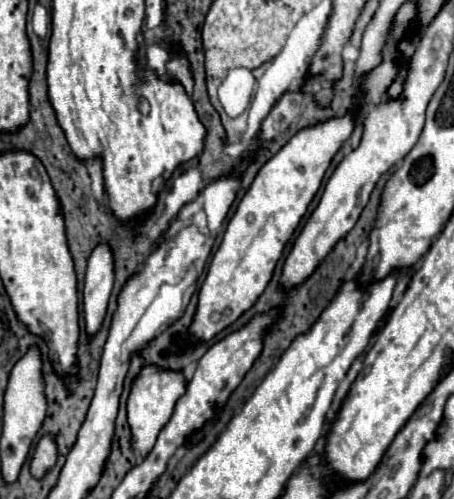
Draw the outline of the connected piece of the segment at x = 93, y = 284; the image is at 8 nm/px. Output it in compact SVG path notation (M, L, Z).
M99 243L89 257L85 273L85 289L83 289L85 331L89 337L93 337L101 329L113 283L115 283L113 249L107 243Z

